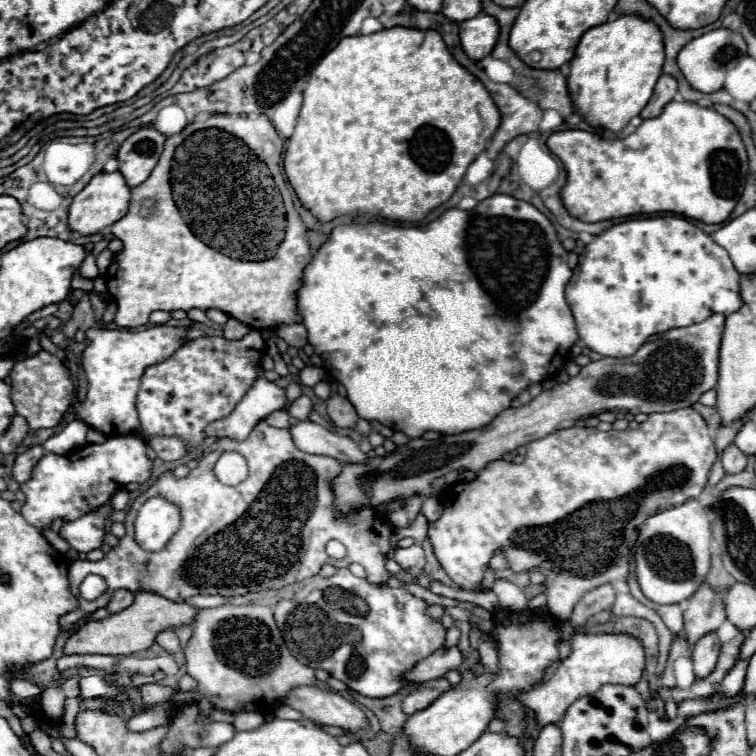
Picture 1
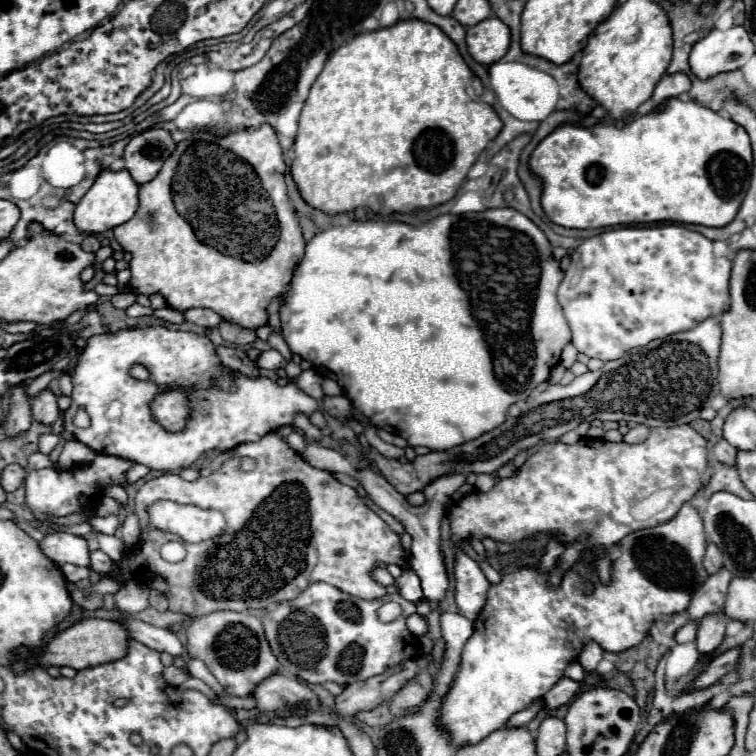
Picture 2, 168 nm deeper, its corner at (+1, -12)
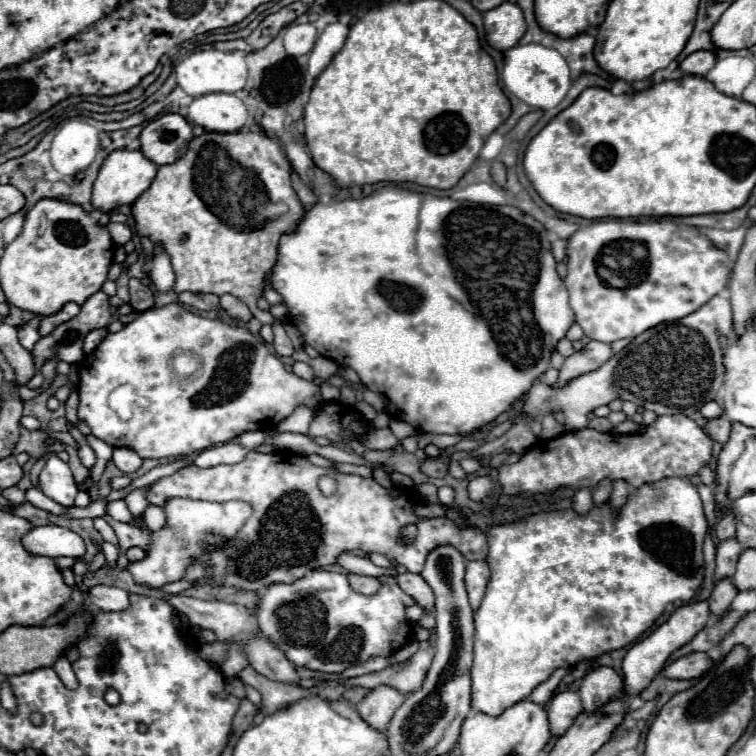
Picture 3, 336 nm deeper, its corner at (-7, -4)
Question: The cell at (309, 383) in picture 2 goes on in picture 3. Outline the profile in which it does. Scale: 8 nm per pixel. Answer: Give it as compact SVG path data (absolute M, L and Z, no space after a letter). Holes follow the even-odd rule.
M294 362L292 372L294 372L296 376L304 378L304 380L310 380L310 382L314 380L314 370L312 370L312 366L310 366L310 364L306 364L306 362Z

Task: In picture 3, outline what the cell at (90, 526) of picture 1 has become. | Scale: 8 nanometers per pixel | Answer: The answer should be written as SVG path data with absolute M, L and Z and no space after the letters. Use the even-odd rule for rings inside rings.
M62 526L34 528L24 536L22 544L26 544L26 550L48 558L60 558L60 556L82 558L86 554L84 540L76 532Z

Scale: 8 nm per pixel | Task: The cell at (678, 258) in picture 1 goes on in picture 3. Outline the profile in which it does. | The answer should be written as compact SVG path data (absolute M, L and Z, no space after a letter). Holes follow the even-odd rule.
M598 220L590 228L578 230L568 240L568 276L566 276L566 288L570 292L570 308L576 314L576 322L582 326L584 334L590 340L598 342L616 342L622 338L636 338L648 328L654 328L662 322L676 322L692 312L696 312L700 306L704 306L708 300L712 300L716 294L720 294L730 278L730 256L726 250L718 248L704 232L676 224L672 220ZM616 240L632 240L632 242L644 242L648 248L648 276L638 286L628 288L612 288L606 282L600 280L596 272L596 258L600 250Z

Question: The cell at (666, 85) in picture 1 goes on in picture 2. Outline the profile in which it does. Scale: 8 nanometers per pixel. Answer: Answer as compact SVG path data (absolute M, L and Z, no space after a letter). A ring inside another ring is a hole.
M674 72L674 74L664 74L662 80L658 82L652 98L654 98L654 110L668 98L682 96L690 90L690 78L684 72Z

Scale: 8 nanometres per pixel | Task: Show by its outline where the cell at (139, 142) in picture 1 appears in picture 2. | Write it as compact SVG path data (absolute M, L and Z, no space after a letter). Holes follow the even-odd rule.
M148 128L128 142L124 150L126 170L138 184L150 182L160 172L162 164L174 152L174 148L176 142L168 130Z

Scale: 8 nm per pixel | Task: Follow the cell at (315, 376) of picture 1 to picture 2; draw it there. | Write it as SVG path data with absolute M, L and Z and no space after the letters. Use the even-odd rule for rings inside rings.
M148 326L148 328L124 328L118 332L106 332L100 336L88 338L88 346L82 352L78 366L72 374L72 406L64 412L66 430L74 434L74 438L88 448L92 448L98 454L112 454L122 456L124 460L144 464L150 470L170 472L170 470L182 470L192 466L204 452L208 450L234 450L238 444L254 442L266 436L268 432L276 432L282 426L288 426L294 422L296 414L310 416L320 406L314 398L304 394L294 382L288 382L286 386L276 384L274 380L266 376L248 378L240 372L230 370L224 366L216 354L216 346L206 338L198 336L194 332L182 332L182 330L170 330L166 326ZM132 364L142 364L148 368L150 378L148 380L134 380L128 370ZM174 388L186 388L188 390L188 406L190 406L190 420L182 432L166 432L162 424L158 424L152 418L150 404L152 400L168 390ZM78 408L84 408L90 416L88 428L74 426L74 416Z

